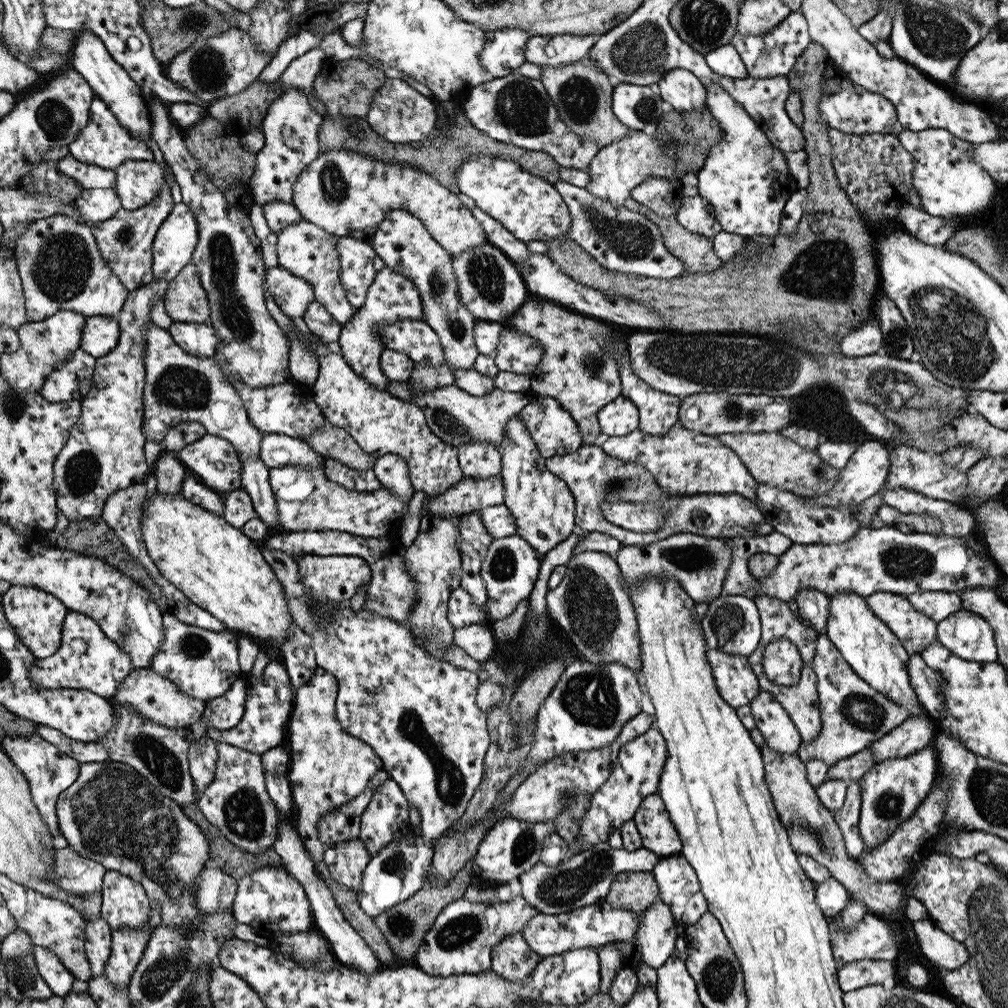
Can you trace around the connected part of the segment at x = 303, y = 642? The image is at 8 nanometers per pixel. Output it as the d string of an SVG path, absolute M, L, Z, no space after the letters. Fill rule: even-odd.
M294 622L291 626L293 636L280 646L281 659L286 664L286 671L289 672L293 682L294 690L308 686L308 680L318 670L316 656L312 648L312 639L308 633L297 626Z

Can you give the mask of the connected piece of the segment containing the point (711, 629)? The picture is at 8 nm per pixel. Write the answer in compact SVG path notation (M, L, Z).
M744 595L716 597L701 618L702 632L707 648L721 650L726 654L748 657L755 651L761 639L761 620L755 599Z

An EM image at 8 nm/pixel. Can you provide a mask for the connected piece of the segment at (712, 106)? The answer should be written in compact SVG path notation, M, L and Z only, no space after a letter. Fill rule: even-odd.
M713 82L713 84L706 86L706 88L706 108L708 108L708 110L713 114L713 117L721 124L723 138L716 146L711 148L711 151L705 160L704 166L696 172L698 176L698 195L702 197L702 199L710 202L710 205L714 207L715 220L720 224L721 231L739 234L742 237L753 237L754 235L774 237L776 236L778 230L780 230L780 224L782 224L782 214L784 214L784 208L786 208L786 201L788 201L788 198L791 198L792 194L800 190L800 187L798 187L798 184L792 179L791 174L788 172L786 159L783 158L785 153L782 153L780 149L773 146L773 144L768 140L766 131L762 130L756 122L754 122L751 115L745 111L745 108L742 108L742 105L738 104L737 100L735 100L733 96L730 96L719 84L717 84L717 82Z

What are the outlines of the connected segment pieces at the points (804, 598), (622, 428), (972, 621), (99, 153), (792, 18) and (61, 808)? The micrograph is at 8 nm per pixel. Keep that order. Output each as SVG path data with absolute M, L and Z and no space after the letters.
M803 588L795 600L800 619L809 622L817 633L823 634L829 621L831 598L819 590Z
M624 395L598 410L597 417L602 436L624 436L639 428L639 410Z
M960 609L937 621L937 641L968 662L997 662L995 634L979 614Z
M95 98L92 104L92 112L89 116L89 124L78 133L77 140L67 145L69 153L80 162L100 166L106 170L119 168L130 160L152 160L152 150L146 145L146 140L134 138L129 129L122 126L114 116L112 110L106 106L103 100Z
M800 10L792 11L766 34L739 34L731 40L732 46L739 52L741 61L747 68L747 76L752 78L776 78L788 76L790 70L802 52L810 44L811 38L807 20Z
M113 760L81 763L80 776L58 796L57 817L68 847L145 887L152 904L162 908L162 925L189 928L203 922L203 911L197 902L197 878L212 861L209 840L201 827L184 814L183 806L162 796L134 767Z

